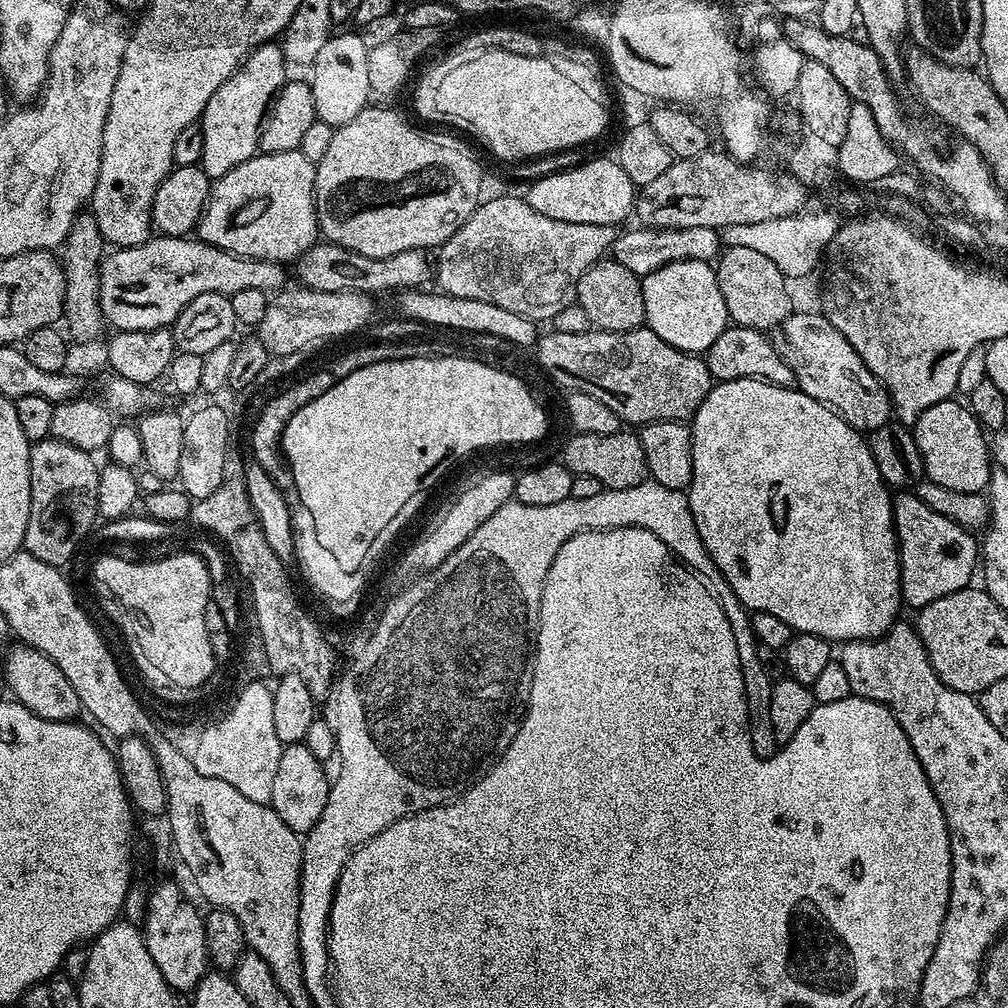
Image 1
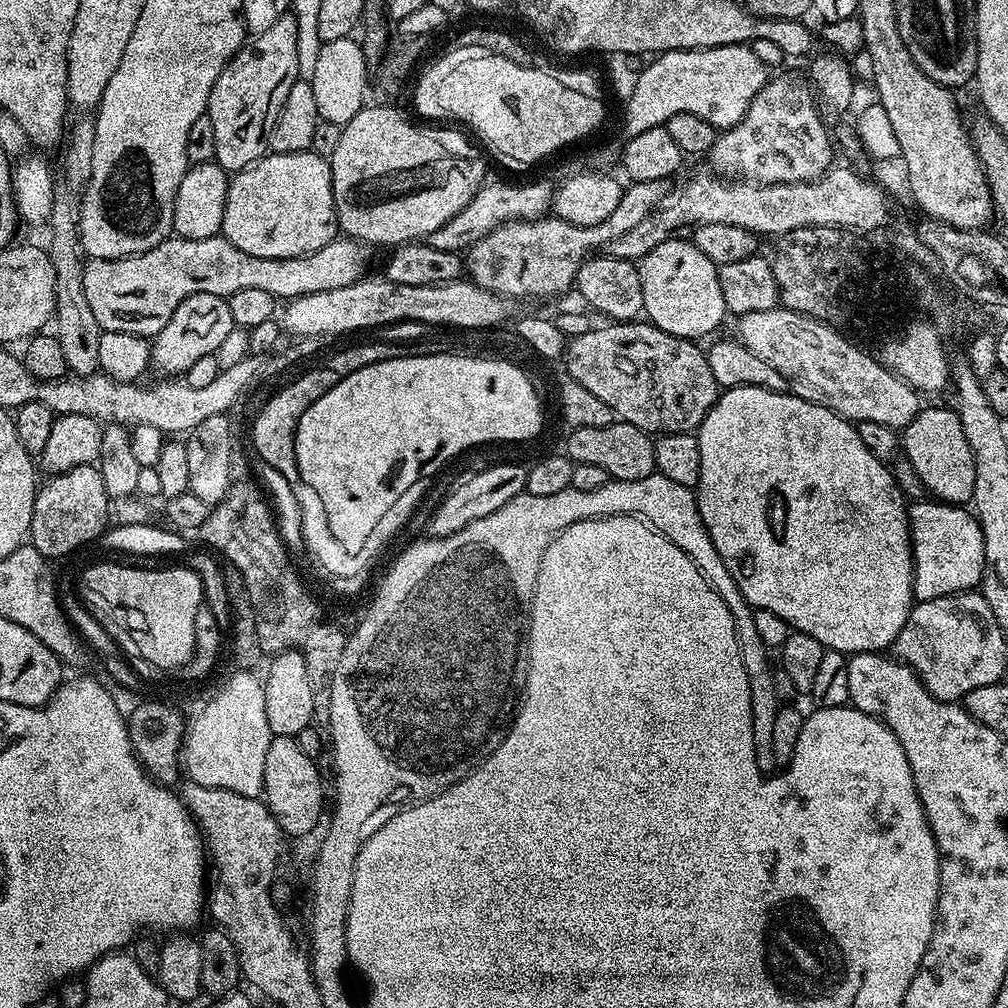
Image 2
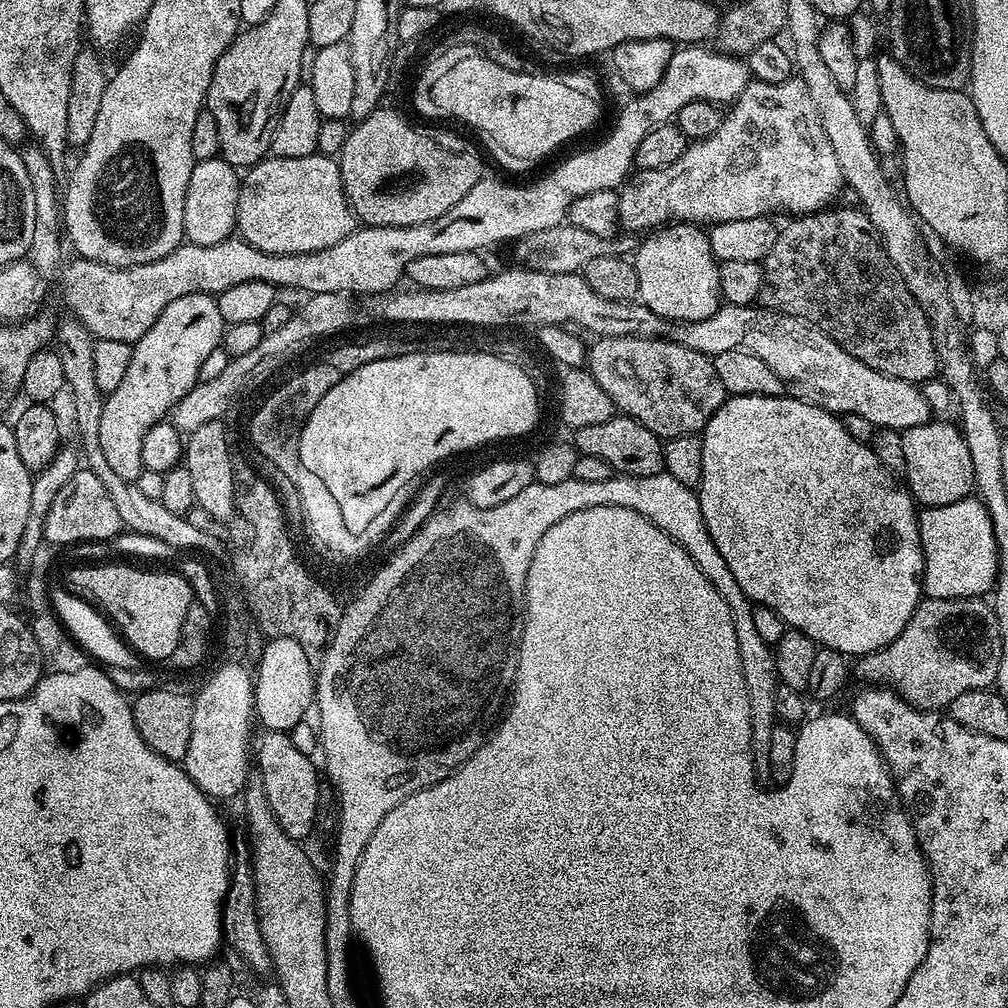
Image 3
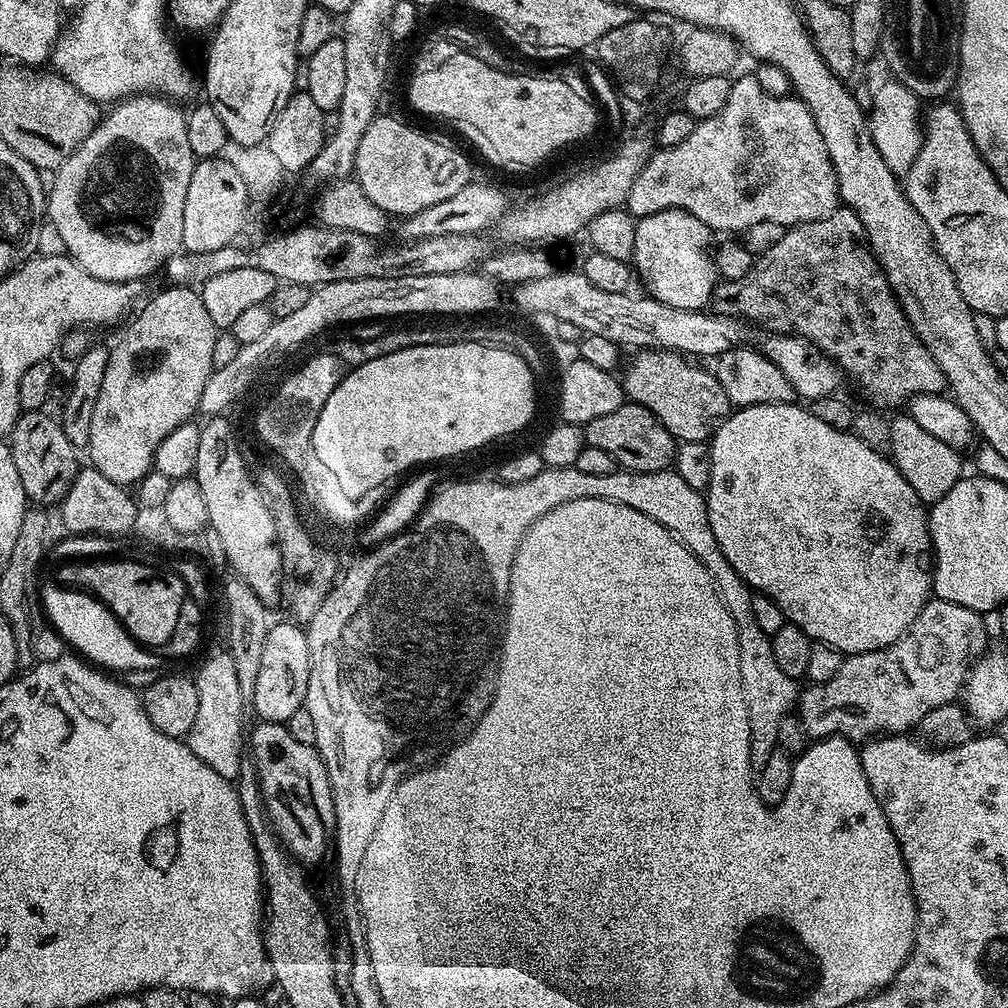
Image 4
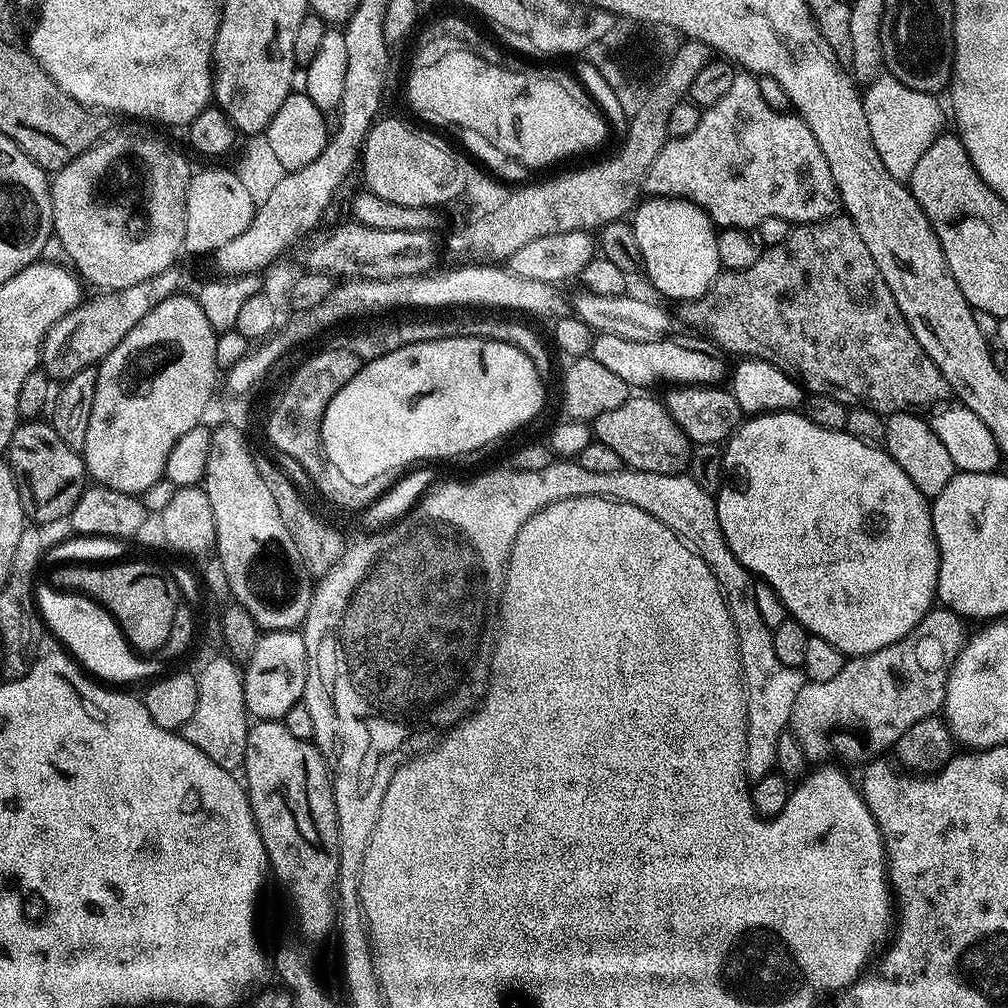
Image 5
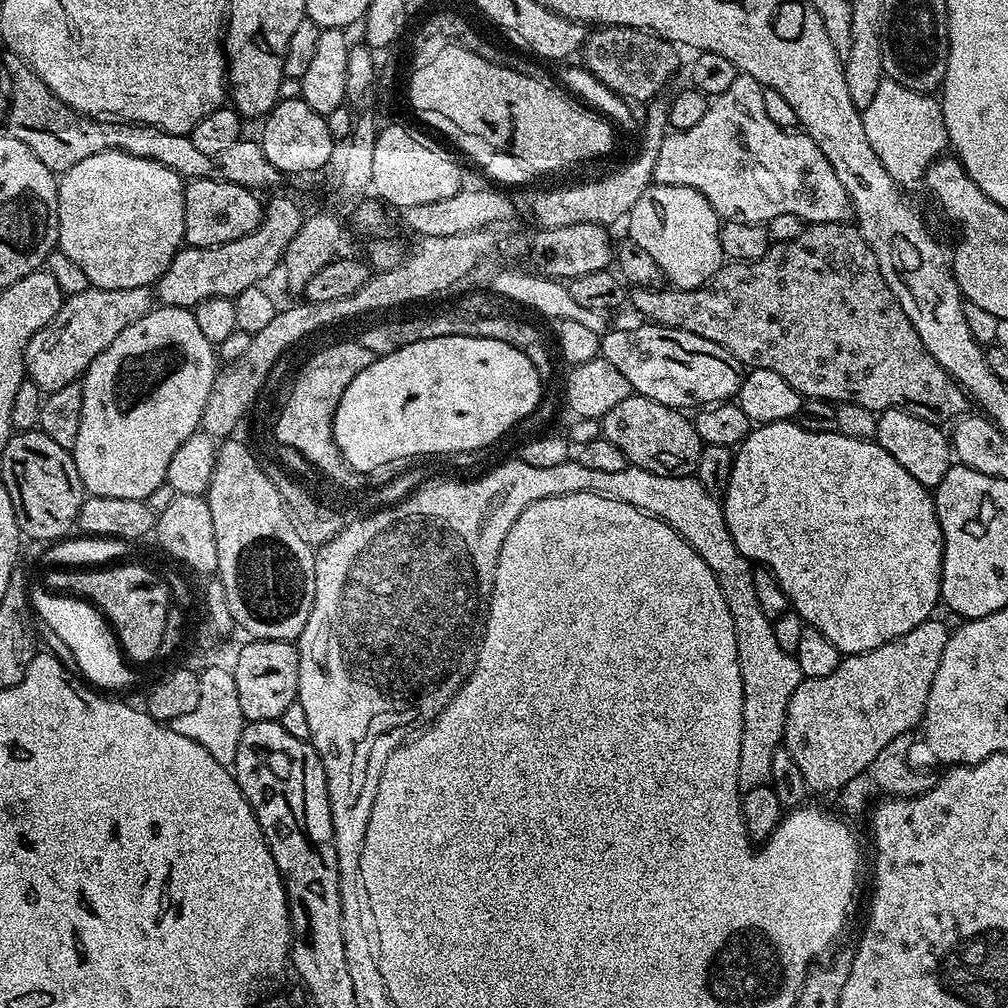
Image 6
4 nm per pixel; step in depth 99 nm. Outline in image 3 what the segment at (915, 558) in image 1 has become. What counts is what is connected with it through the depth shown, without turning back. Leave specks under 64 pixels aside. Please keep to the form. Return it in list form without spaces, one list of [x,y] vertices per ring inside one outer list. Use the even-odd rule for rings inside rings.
[[[969,498],[950,506],[924,508],[919,518],[920,541],[924,551],[923,595],[934,600],[959,596],[987,597],[996,587],[998,554],[990,514],[983,500]]]

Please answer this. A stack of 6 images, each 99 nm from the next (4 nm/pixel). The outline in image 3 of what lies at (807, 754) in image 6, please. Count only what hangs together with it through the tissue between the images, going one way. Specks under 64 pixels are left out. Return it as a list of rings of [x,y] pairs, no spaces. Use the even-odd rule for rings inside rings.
[[[959,596],[949,600],[921,599],[904,632],[884,648],[859,657],[860,676],[872,686],[887,686],[898,693],[907,704],[925,710],[944,710],[958,694],[979,688],[991,689],[1000,665],[1000,627],[992,613],[991,603],[980,598]]]

